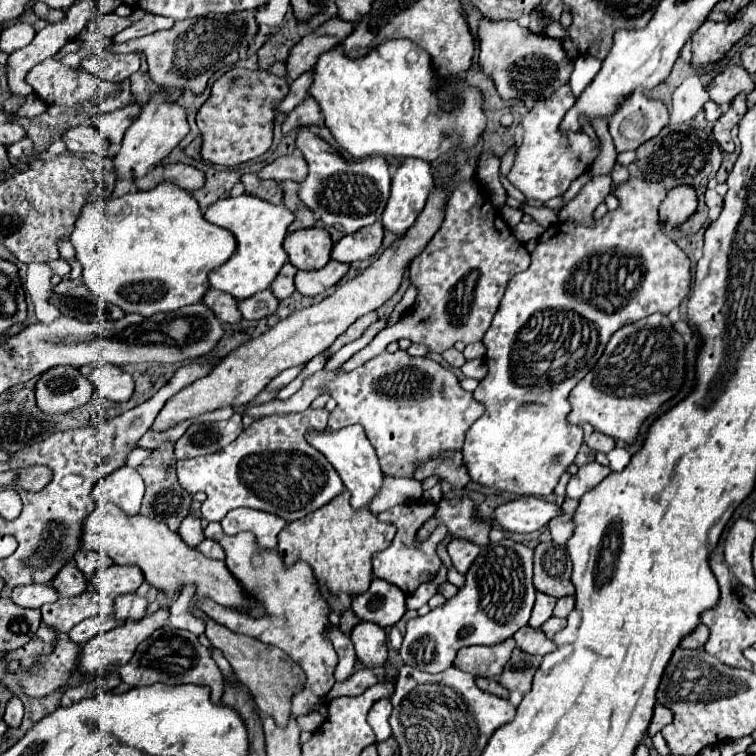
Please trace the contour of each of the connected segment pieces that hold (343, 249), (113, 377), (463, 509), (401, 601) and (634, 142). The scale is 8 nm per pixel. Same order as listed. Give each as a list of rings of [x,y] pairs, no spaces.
[[[374,222],[370,228],[360,228],[354,234],[346,234],[340,242],[334,244],[332,258],[338,262],[358,262],[374,256],[384,238],[384,228],[380,222]]]
[[[98,364],[90,376],[90,384],[94,387],[93,394],[108,398],[114,404],[124,404],[134,394],[134,380],[128,372],[122,372],[114,364]]]
[[[456,496],[452,500],[440,500],[436,504],[436,512],[426,524],[416,534],[416,542],[428,540],[428,536],[436,530],[438,524],[444,524],[448,528],[448,534],[452,538],[462,538],[470,540],[478,546],[488,544],[488,532],[490,524],[488,522],[478,522],[474,520],[474,504],[468,496]]]
[[[374,578],[366,594],[352,598],[352,610],[360,620],[374,622],[382,628],[394,626],[406,614],[406,594],[386,580]]]
[[[634,92],[626,98],[620,110],[608,120],[616,152],[636,150],[646,140],[654,138],[668,124],[668,110],[662,102]]]

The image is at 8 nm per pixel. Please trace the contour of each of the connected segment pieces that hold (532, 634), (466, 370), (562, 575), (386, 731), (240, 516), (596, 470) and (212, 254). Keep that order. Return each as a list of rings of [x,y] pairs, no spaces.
[[[530,626],[520,628],[514,634],[514,640],[516,640],[516,646],[520,650],[534,654],[534,656],[544,656],[544,654],[556,650],[556,644],[550,638],[546,638],[546,634],[542,630],[534,630]]]
[[[468,360],[462,366],[462,374],[470,376],[470,378],[476,378],[476,380],[482,380],[486,376],[486,372],[488,372],[488,368],[486,368],[484,360]]]
[[[540,542],[534,550],[534,586],[538,592],[550,594],[554,598],[574,594],[574,584],[570,580],[572,562],[564,546],[554,542]]]
[[[382,698],[382,700],[378,700],[378,702],[370,708],[370,712],[368,712],[368,724],[372,726],[372,730],[374,730],[374,734],[376,734],[376,742],[388,740],[388,738],[392,736],[392,732],[390,732],[390,724],[388,724],[390,712],[392,712],[390,698]]]
[[[236,508],[224,516],[222,528],[228,536],[234,536],[238,532],[252,532],[256,536],[258,548],[274,550],[278,546],[276,536],[280,534],[282,528],[286,528],[286,520],[282,520],[280,516],[268,514],[268,512]]]
[[[590,462],[582,466],[568,482],[568,496],[570,498],[580,498],[584,492],[592,490],[596,484],[600,484],[612,470],[608,466],[602,466],[598,462]]]
[[[162,182],[148,192],[130,192],[120,198],[86,204],[76,220],[70,242],[76,248],[76,260],[82,264],[84,284],[100,300],[110,302],[124,312],[138,312],[142,316],[174,312],[182,306],[200,302],[210,288],[208,274],[236,252],[234,234],[206,222],[192,194],[172,182]]]

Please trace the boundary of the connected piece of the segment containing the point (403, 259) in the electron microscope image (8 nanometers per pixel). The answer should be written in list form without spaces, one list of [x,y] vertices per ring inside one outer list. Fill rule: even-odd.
[[[434,190],[428,198],[424,210],[420,212],[414,226],[394,242],[388,250],[382,252],[380,258],[372,262],[370,268],[366,268],[362,274],[358,274],[354,280],[342,284],[332,296],[324,298],[320,304],[314,304],[310,308],[304,308],[300,312],[294,312],[292,316],[280,320],[276,326],[272,326],[262,336],[238,346],[232,350],[212,372],[210,376],[204,376],[178,392],[178,396],[172,396],[160,414],[156,416],[154,424],[150,426],[150,432],[166,432],[174,428],[176,424],[202,416],[206,412],[214,412],[218,408],[244,408],[252,398],[258,396],[258,392],[282,370],[292,366],[302,366],[310,362],[314,356],[324,352],[334,338],[338,338],[352,322],[356,322],[358,316],[364,316],[366,312],[372,312],[380,308],[392,294],[398,290],[404,268],[410,264],[418,252],[428,244],[428,240],[436,234],[440,222],[442,222],[442,208],[446,202],[446,192]]]

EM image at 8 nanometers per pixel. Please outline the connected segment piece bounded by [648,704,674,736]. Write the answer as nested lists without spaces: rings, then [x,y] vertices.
[[[656,704],[656,708],[654,708],[654,718],[652,718],[652,722],[650,722],[648,734],[650,734],[650,736],[654,736],[654,734],[656,734],[656,732],[660,732],[664,726],[668,726],[668,724],[670,724],[670,720],[674,720],[672,712],[670,712],[664,704]]]

